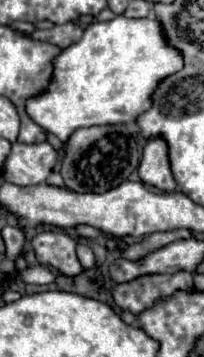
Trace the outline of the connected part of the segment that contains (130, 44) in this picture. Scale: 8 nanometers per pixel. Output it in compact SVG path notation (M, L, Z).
M116 16L110 22L94 22L84 30L80 42L54 60L54 76L48 90L28 100L26 112L46 132L66 142L74 130L84 126L134 122L152 106L152 94L158 84L182 68L182 52L170 46L158 18L132 20Z

